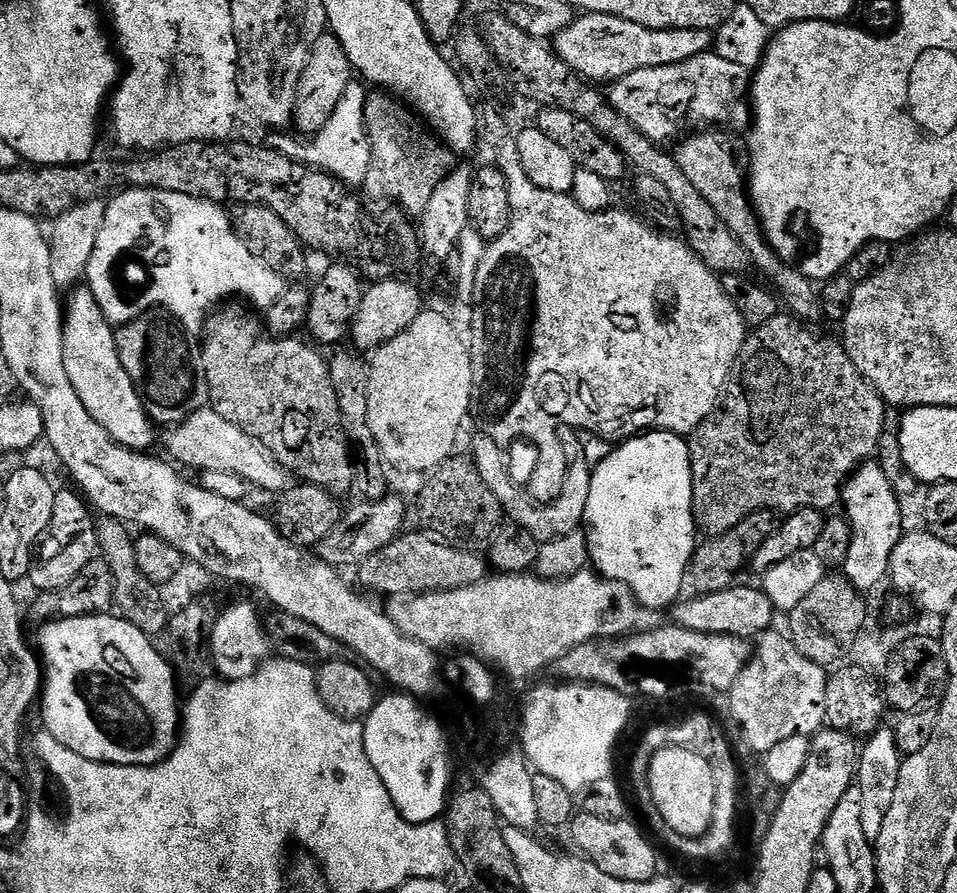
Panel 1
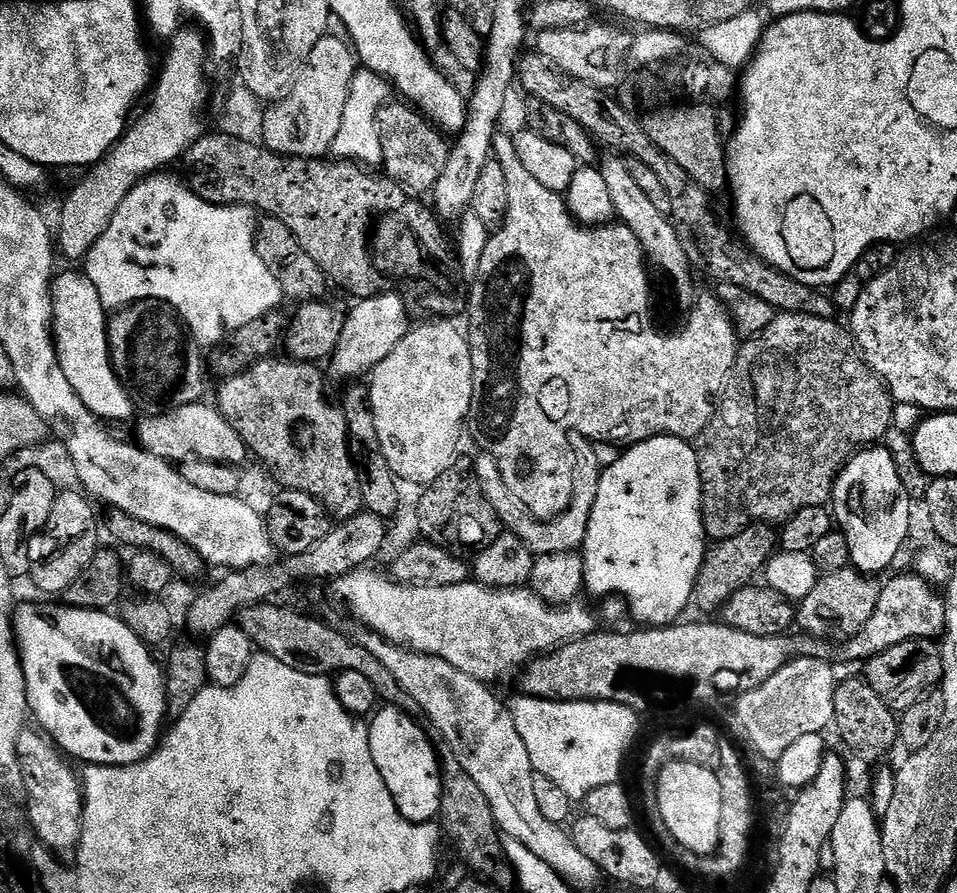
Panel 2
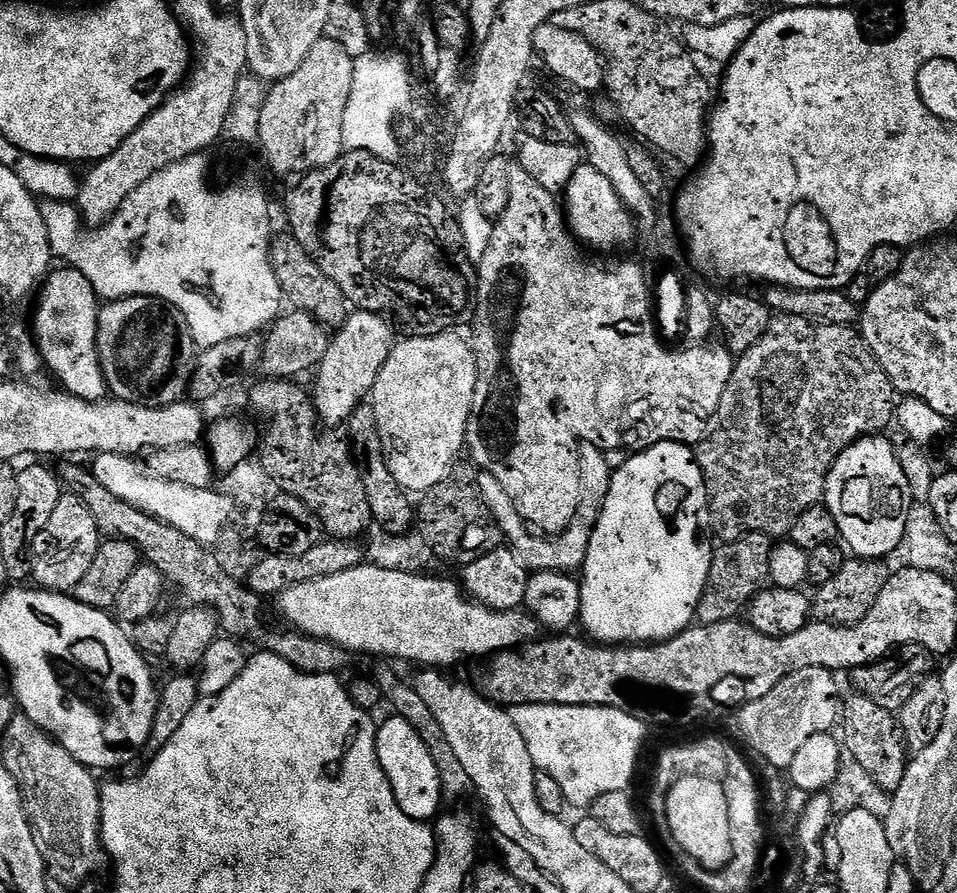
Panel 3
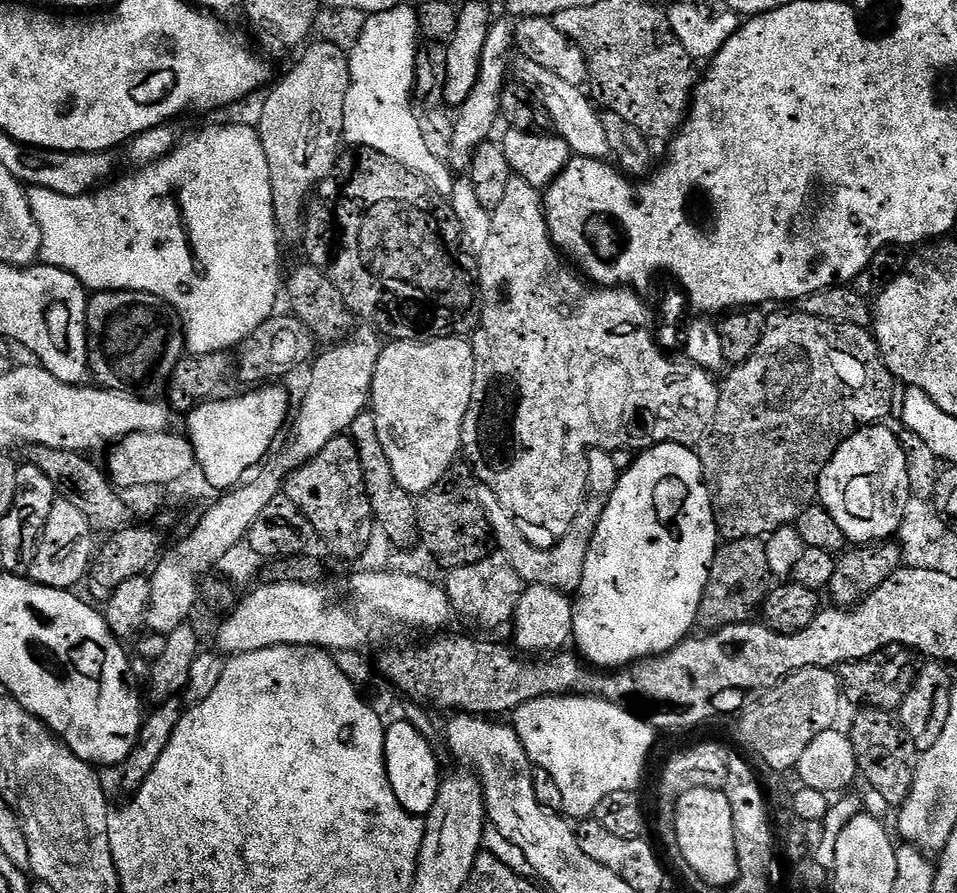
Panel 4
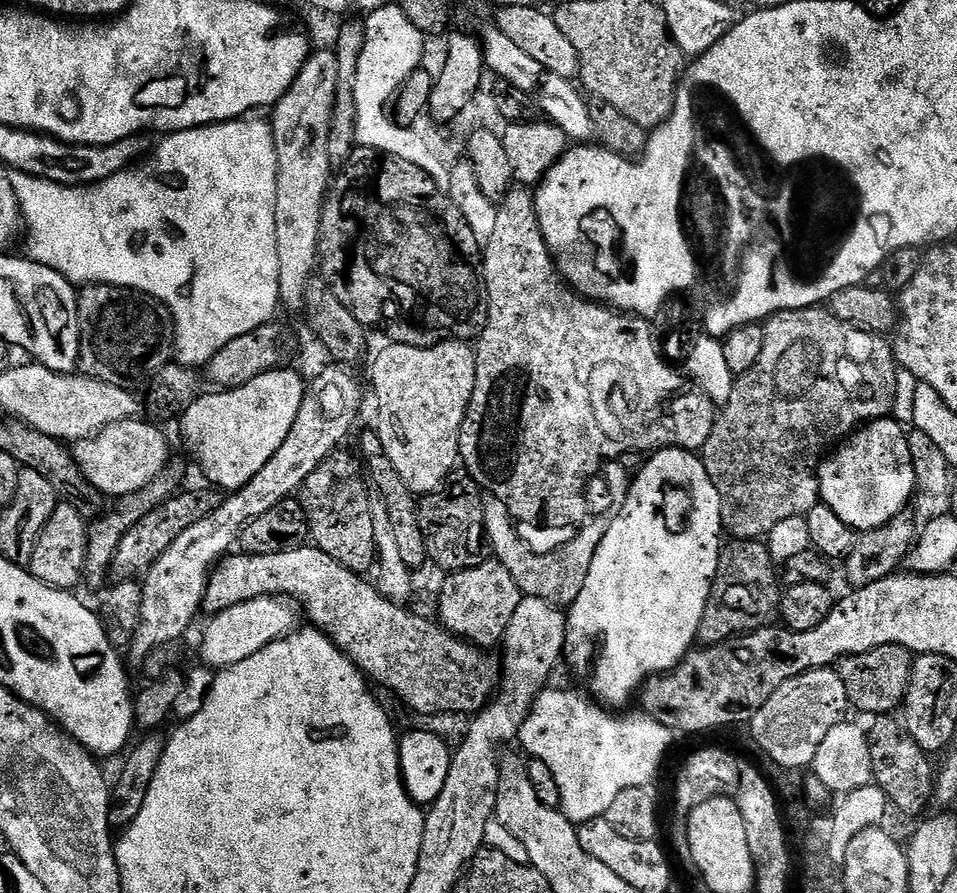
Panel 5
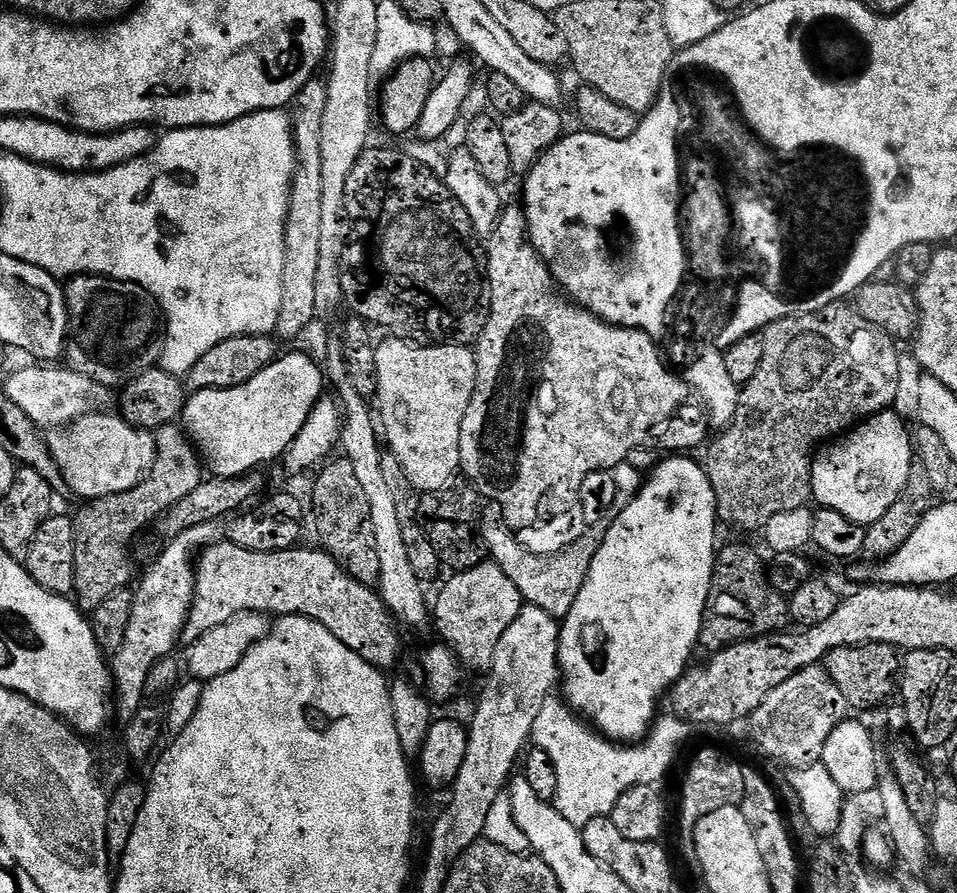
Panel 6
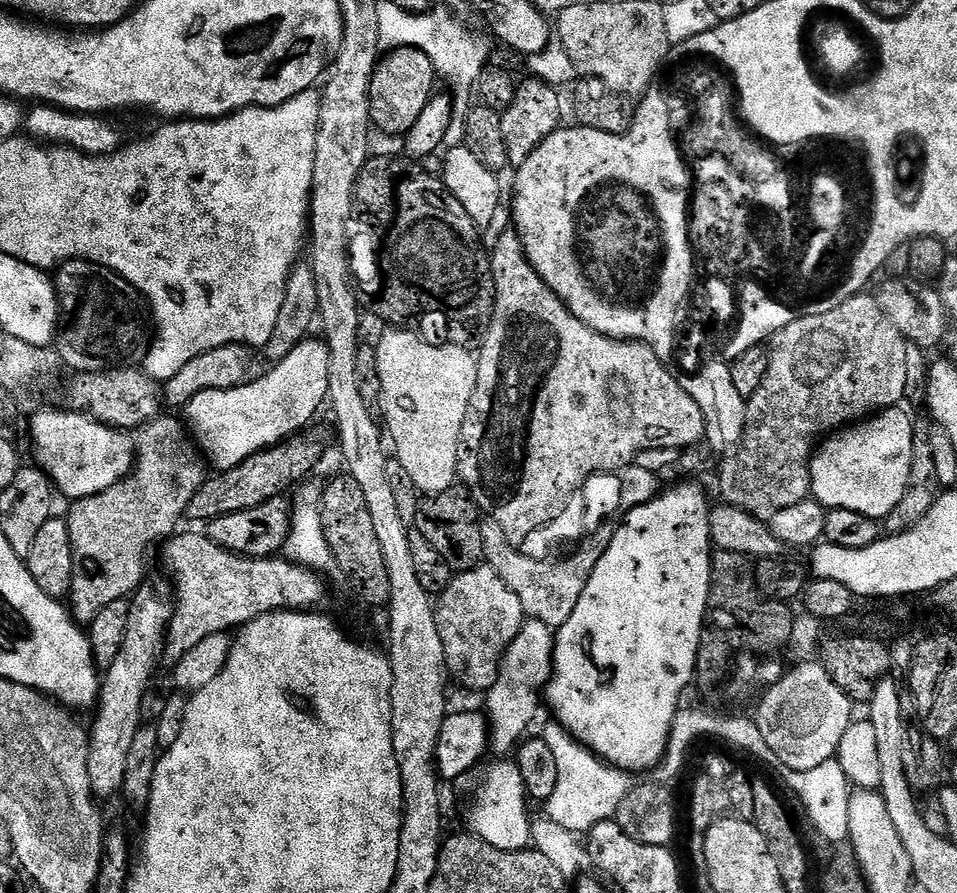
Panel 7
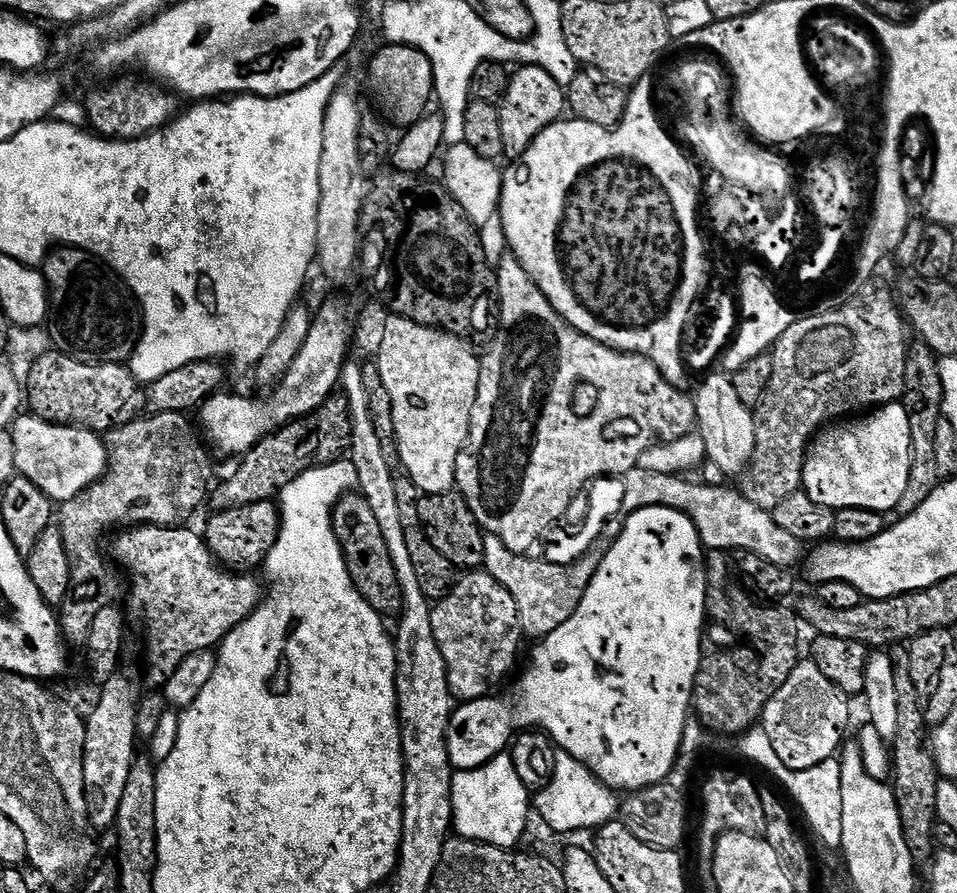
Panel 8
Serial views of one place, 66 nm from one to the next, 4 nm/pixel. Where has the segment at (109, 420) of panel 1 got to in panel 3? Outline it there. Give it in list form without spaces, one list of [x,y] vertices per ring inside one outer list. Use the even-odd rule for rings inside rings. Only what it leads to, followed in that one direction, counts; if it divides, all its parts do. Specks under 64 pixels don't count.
[[[64,266],[61,272],[53,271],[39,289],[40,301],[36,304],[34,339],[40,349],[45,369],[49,368],[60,379],[59,387],[83,400],[105,399],[106,385],[96,345],[98,297],[94,286],[77,268]]]

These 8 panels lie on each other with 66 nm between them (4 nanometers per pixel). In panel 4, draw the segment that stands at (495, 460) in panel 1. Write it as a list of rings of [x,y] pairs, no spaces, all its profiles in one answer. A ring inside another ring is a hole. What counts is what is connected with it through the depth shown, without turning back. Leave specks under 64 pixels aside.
[[[591,448],[588,451],[588,491],[587,499],[580,508],[578,518],[570,526],[570,530],[557,539],[556,544],[550,549],[539,549],[531,545],[518,530],[516,515],[490,490],[490,486],[478,483],[478,502],[486,510],[488,525],[492,527],[492,538],[495,547],[503,552],[504,557],[514,566],[525,585],[537,584],[550,586],[560,592],[575,593],[582,582],[582,570],[586,566],[586,554],[590,550],[590,542],[594,538],[594,530],[598,526],[604,507],[608,505],[610,494],[616,488],[616,481],[620,478],[620,471],[614,466],[614,455],[604,448]]]

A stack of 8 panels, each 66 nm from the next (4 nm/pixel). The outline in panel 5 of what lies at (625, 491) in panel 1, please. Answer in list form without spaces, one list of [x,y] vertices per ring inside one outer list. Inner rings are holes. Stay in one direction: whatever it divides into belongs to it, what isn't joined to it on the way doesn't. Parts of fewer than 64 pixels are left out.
[[[661,448],[651,453],[643,468],[631,477],[622,500],[624,505],[615,509],[616,517],[607,521],[602,542],[598,542],[598,550],[594,550],[590,574],[586,574],[586,582],[582,582],[582,594],[578,594],[566,612],[566,664],[589,688],[591,699],[608,710],[623,709],[620,707],[631,696],[633,699],[646,681],[672,671],[693,651],[700,635],[702,614],[712,593],[712,582],[716,579],[722,547],[718,490],[714,490],[704,461],[695,451]]]

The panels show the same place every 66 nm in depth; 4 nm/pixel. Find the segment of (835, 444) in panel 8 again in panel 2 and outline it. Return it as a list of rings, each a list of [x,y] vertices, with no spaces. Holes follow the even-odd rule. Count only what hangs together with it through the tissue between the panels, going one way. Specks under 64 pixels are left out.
[[[869,446],[856,453],[838,474],[832,487],[830,511],[850,546],[851,567],[865,574],[881,574],[892,568],[894,558],[909,543],[910,512],[914,500],[908,496],[894,458],[884,446]]]

